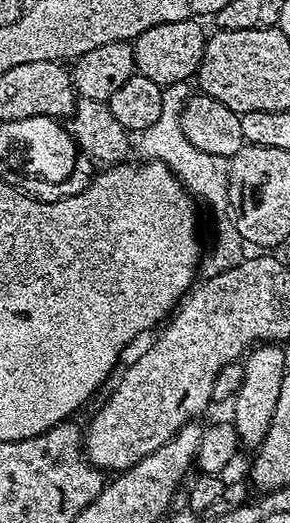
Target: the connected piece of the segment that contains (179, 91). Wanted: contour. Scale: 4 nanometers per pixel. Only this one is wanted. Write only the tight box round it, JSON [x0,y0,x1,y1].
[139,81,246,276]

